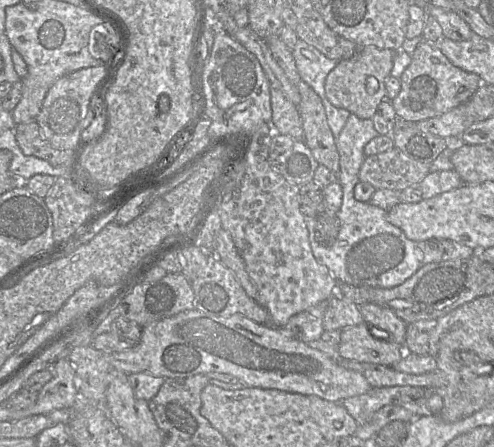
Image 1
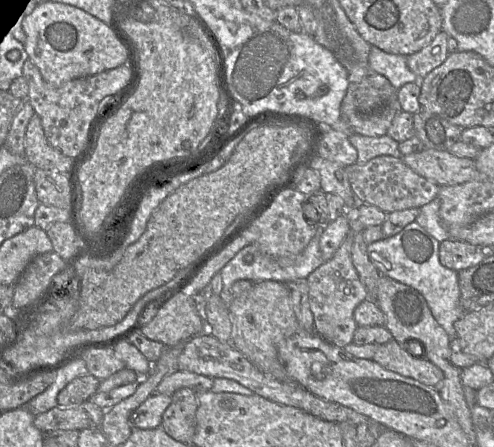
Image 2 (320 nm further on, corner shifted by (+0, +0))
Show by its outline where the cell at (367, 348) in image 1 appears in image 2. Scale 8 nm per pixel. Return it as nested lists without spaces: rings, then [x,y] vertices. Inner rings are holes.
[[[394,339],[380,345],[373,360],[384,369],[413,378],[425,385],[437,387],[443,380],[441,369],[427,358],[417,358]]]

